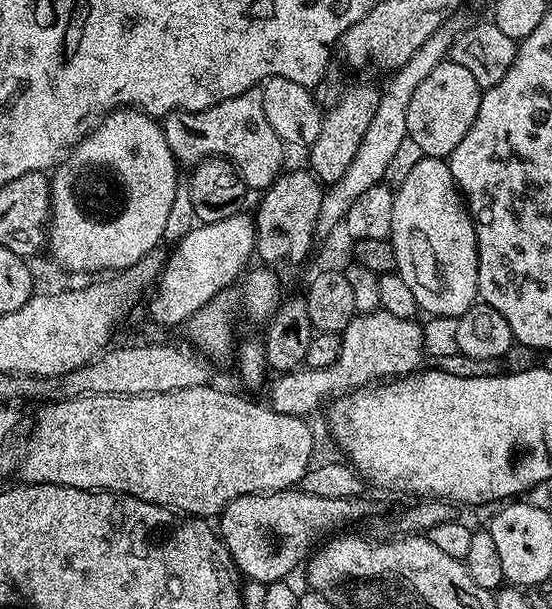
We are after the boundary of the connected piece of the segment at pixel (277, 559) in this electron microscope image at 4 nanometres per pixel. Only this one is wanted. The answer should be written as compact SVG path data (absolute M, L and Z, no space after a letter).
M292 487L290 489L279 489L275 493L250 493L249 495L241 495L237 499L233 499L227 506L224 507L222 513L219 514L217 518L217 532L219 535L219 540L223 543L223 548L225 550L226 556L228 558L232 557L235 560L235 565L244 573L244 578L247 581L256 581L262 585L269 586L274 583L274 581L282 581L284 579L290 578L291 572L300 565L301 562L308 556L308 553L312 550L313 544L311 543L321 534L327 532L329 529L335 529L331 531L337 531L341 525L351 525L354 521L363 521L366 517L371 517L375 513L375 505L373 502L367 498L367 495L360 495L358 497L350 497L349 499L321 499L318 495L309 495L303 489L298 487Z

